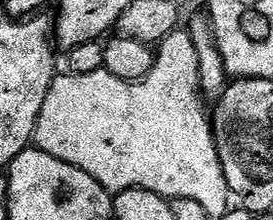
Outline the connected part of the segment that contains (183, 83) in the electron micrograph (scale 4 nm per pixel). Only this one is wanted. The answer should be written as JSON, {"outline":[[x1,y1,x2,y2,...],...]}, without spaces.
{"outline":[[178,30,161,41,151,74,147,74,145,80,128,84,123,82,123,78,115,78,104,70,82,76,58,75,53,89,47,94,47,102,43,102,33,138,42,152,50,152,55,158,91,174,91,178,95,178,95,182,110,194,128,188,142,188,166,198,228,197,227,178,223,174,217,143,211,135,211,116,208,111,205,113,204,103,195,42,191,42,188,31]]}

